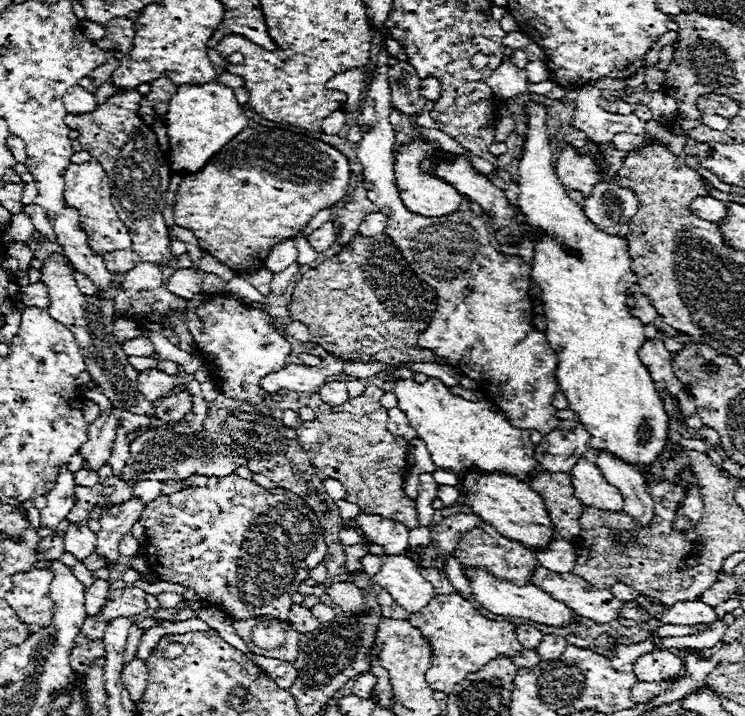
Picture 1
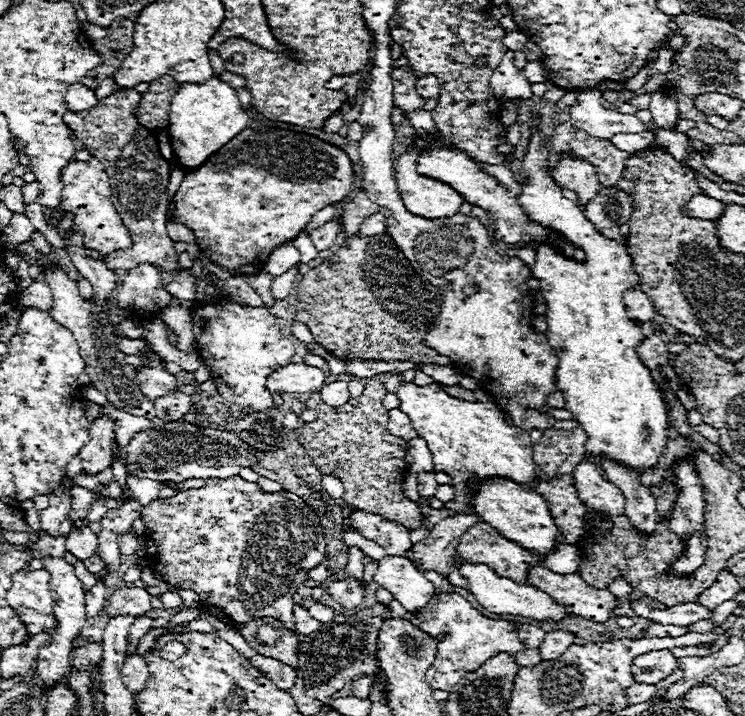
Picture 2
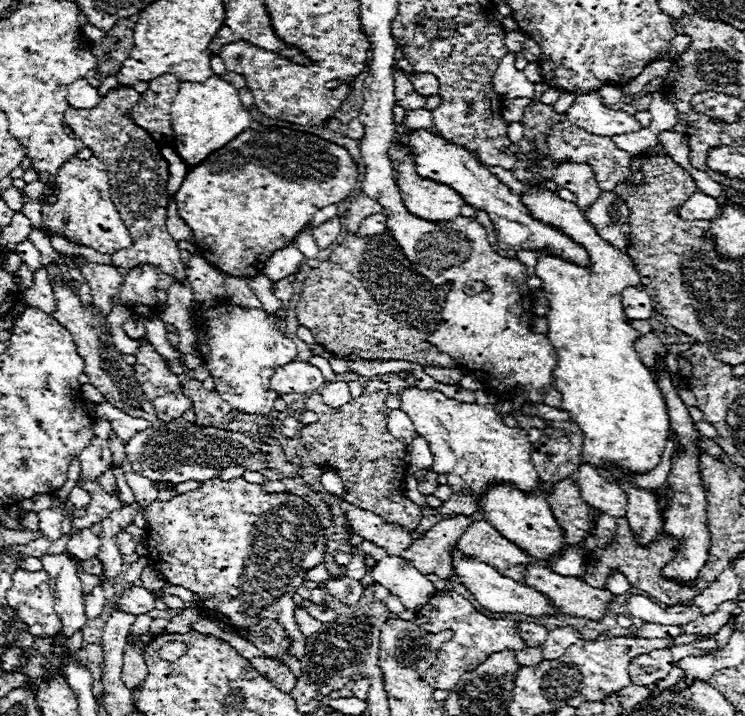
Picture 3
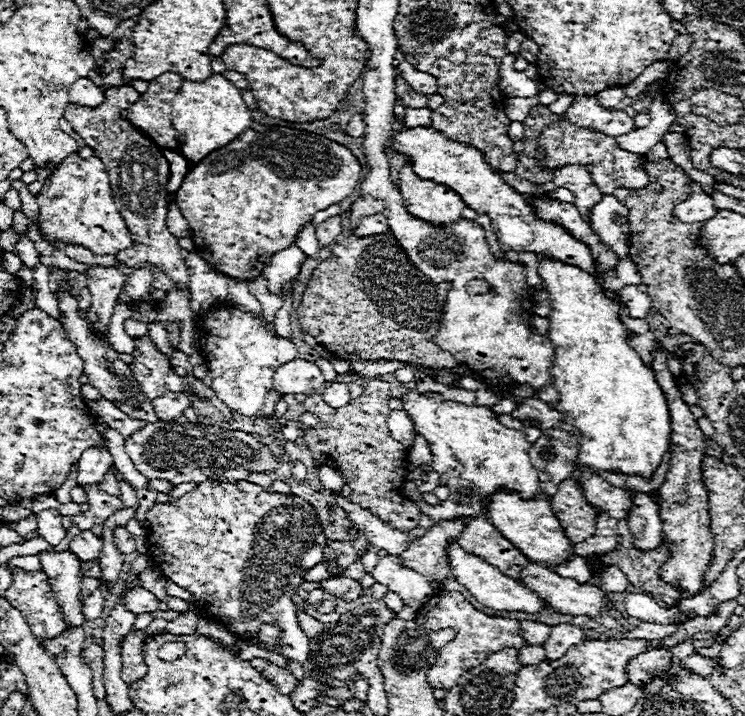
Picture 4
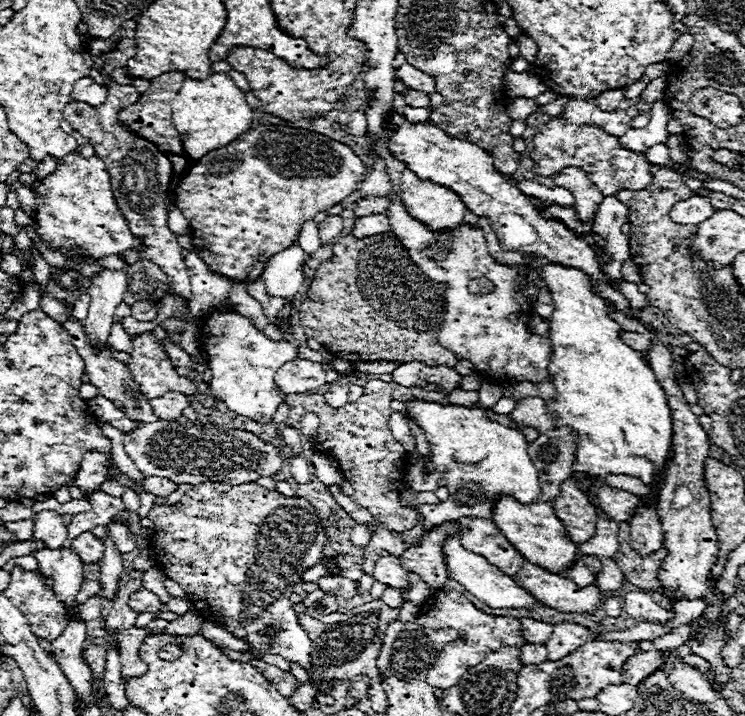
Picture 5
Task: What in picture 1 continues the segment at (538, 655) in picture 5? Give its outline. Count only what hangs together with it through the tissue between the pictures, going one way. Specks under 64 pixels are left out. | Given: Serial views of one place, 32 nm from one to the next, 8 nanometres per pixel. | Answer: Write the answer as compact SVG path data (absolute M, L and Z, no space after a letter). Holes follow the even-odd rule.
M520 650L520 654L516 654L512 662L516 664L516 668L532 668L536 666L536 662L540 662L540 656L536 654L536 650Z

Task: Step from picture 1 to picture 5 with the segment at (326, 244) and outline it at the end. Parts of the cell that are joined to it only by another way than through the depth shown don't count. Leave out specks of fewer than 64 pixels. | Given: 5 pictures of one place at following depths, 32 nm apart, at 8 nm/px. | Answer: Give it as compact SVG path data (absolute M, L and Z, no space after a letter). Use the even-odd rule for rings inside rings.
M328 216L324 222L318 224L318 234L320 234L320 244L330 244L340 232L342 232L342 216Z

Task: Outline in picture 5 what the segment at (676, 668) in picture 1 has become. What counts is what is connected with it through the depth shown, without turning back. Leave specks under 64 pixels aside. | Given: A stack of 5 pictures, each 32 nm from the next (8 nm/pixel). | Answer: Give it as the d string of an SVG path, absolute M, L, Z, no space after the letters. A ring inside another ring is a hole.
M648 650L628 658L628 666L624 666L624 682L638 686L638 682L646 680L664 664L664 650Z

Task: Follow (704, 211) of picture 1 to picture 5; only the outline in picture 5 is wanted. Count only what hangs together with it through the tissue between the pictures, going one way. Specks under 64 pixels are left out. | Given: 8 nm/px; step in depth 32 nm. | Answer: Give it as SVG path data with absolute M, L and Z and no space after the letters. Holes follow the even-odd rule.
M692 194L688 200L676 202L670 210L670 216L674 222L680 222L680 224L700 224L706 218L710 218L714 212L716 210L706 196Z

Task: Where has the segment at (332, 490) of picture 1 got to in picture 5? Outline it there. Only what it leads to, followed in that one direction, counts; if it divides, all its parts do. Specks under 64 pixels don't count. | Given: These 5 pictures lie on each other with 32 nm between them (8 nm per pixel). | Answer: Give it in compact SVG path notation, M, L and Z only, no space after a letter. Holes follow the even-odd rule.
M312 454L312 464L314 464L314 468L316 468L316 476L320 478L320 482L322 482L324 486L332 486L332 482L334 482L334 486L338 486L338 488L342 486L344 474L342 474L342 470L336 466L334 460L324 458L322 454Z

